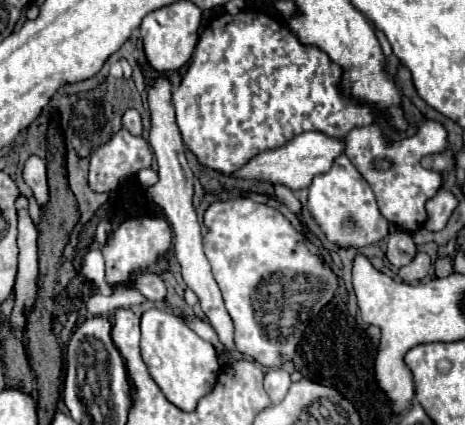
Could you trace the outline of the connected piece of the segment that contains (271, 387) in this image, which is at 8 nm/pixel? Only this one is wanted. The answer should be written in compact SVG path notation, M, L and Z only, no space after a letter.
M269 369L265 373L265 391L273 403L277 403L277 401L281 401L281 397L285 397L289 385L291 385L291 379L285 369Z

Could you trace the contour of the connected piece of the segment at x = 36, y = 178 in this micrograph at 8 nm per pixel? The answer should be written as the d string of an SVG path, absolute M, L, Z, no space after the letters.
M31 155L25 161L23 167L23 181L31 187L39 207L43 207L49 199L49 187L47 187L47 169L45 169L45 161L37 155Z

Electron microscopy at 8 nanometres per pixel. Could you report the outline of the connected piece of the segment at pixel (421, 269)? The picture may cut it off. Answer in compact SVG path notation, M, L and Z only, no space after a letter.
M417 253L417 257L399 269L399 277L405 281L405 283L413 283L413 281L421 281L427 277L427 271L431 267L431 259L429 255L425 253Z

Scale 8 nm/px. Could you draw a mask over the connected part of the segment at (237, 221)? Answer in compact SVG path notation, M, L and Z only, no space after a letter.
M247 197L217 201L205 211L203 221L207 227L207 235L203 237L205 255L223 293L225 309L233 319L235 349L243 355L253 357L265 367L281 367L283 363L293 359L295 347L307 327L307 321L337 295L337 275L325 269L323 261L307 249L303 237L293 229L285 215L269 205L255 203Z

